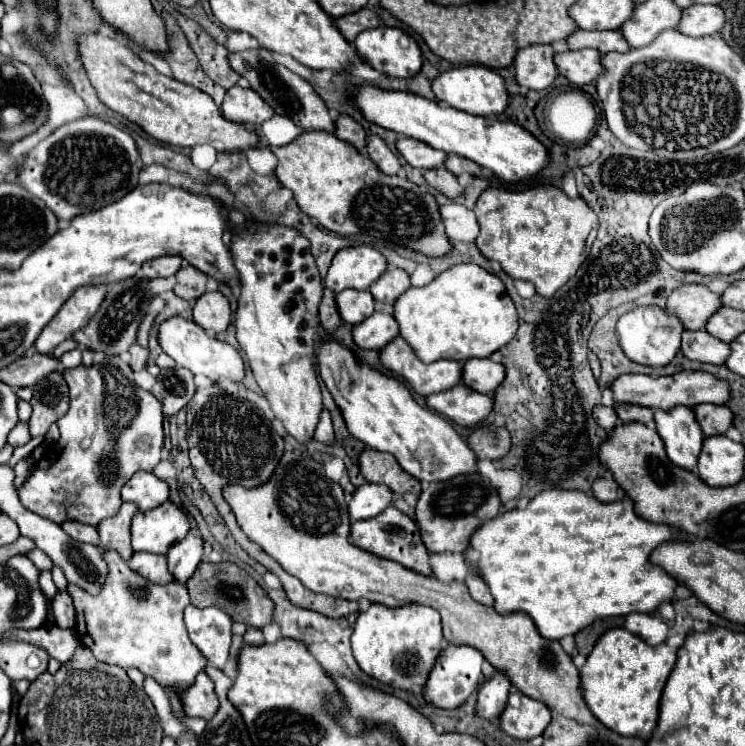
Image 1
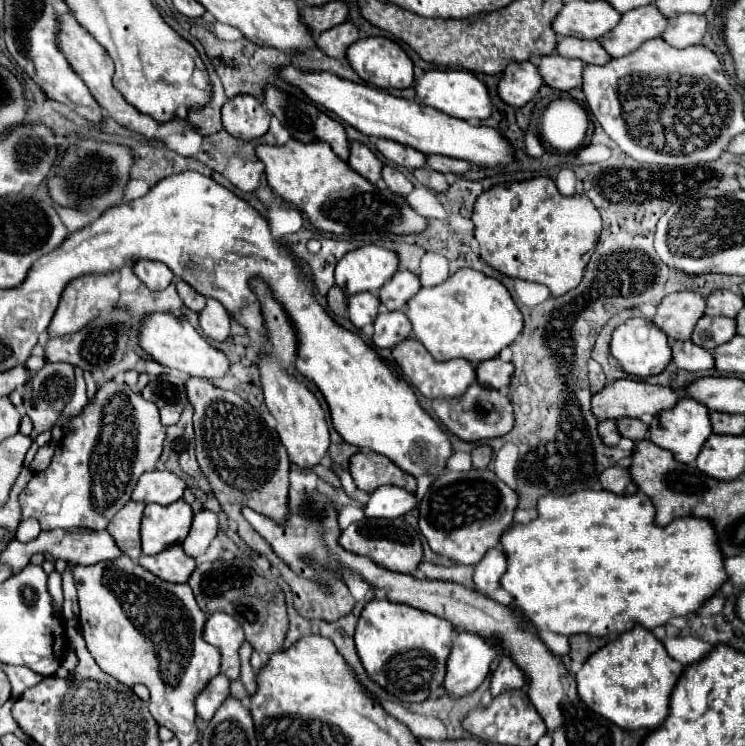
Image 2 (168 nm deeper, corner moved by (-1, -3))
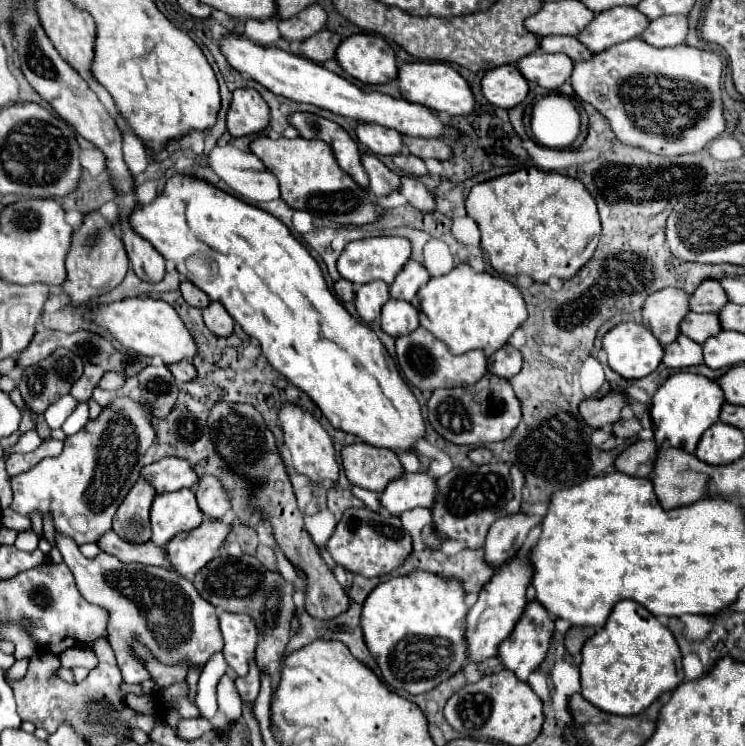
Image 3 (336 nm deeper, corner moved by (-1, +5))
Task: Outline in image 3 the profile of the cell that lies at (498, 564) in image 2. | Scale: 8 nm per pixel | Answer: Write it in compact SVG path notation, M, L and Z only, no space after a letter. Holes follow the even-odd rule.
M519 510L513 516L497 518L485 540L485 558L493 568L505 564L523 546L529 530L541 522L541 516L527 516Z

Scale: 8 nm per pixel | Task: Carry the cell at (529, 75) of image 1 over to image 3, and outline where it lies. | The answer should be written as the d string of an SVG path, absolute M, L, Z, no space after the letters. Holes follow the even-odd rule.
M511 64L489 70L481 80L481 92L485 100L505 110L521 104L527 96L527 90L527 80Z

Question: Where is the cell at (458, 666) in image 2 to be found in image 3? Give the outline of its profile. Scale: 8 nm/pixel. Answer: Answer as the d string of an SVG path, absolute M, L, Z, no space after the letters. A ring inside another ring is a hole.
M515 556L511 562L499 566L499 570L495 570L491 580L481 588L479 600L467 614L467 642L469 642L467 662L477 664L489 656L495 656L497 646L503 642L503 638L511 634L513 626L521 618L527 604L525 592L533 574L533 566L529 562L531 562L529 556Z

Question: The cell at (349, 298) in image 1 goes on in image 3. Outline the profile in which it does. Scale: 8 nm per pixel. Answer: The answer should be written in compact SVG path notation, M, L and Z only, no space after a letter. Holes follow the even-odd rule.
M375 280L369 284L363 284L355 292L355 306L359 316L365 322L373 322L379 318L383 304L389 300L389 286L383 280Z

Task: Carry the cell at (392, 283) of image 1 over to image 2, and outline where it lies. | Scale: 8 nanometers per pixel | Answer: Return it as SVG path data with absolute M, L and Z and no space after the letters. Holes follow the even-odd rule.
M397 270L395 276L379 290L379 300L387 310L403 310L407 300L421 288L419 278L409 270Z

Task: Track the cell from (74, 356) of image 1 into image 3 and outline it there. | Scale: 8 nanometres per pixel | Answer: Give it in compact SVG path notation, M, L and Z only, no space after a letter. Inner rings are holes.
M61 396L57 402L53 402L47 410L45 410L45 422L49 424L49 428L61 428L61 424L67 420L67 416L75 410L79 402L73 396Z

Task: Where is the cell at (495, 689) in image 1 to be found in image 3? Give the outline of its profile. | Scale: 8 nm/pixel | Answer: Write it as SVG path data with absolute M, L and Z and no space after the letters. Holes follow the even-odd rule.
M533 600L527 602L525 612L521 614L519 622L515 624L515 630L499 644L499 656L503 658L503 666L511 670L519 680L527 680L529 672L537 670L537 666L545 660L549 648L551 648L551 638L555 632L555 618L543 610L543 606Z

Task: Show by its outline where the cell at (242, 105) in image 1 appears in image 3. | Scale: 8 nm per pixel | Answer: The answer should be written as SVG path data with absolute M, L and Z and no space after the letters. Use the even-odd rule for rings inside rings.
M253 88L233 92L231 108L227 114L227 132L235 138L249 136L265 130L269 124L269 106Z

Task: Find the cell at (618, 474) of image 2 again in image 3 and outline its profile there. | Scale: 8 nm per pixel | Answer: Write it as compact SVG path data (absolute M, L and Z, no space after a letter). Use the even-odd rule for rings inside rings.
M637 440L627 450L623 450L615 460L615 470L633 476L651 476L659 446L655 440Z

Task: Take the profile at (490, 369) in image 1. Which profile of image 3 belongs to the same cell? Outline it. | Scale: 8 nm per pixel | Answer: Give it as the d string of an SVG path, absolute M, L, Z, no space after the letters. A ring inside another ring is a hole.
M509 344L499 348L489 358L489 372L499 378L511 378L511 376L519 374L519 370L521 370L521 352Z

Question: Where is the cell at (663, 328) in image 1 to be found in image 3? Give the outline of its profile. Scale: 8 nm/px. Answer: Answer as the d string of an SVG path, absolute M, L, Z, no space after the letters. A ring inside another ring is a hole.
M621 322L603 336L607 364L625 380L639 380L651 374L663 358L663 346L651 330L637 322Z

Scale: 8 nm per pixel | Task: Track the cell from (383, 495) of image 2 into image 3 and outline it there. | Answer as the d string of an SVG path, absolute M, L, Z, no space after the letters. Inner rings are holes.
M403 474L403 478L393 480L385 492L381 494L381 506L391 512L391 514L401 514L407 510L413 510L417 506L421 508L431 508L435 502L435 490L437 490L437 482L433 476L429 474Z

